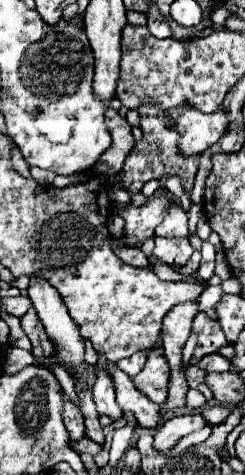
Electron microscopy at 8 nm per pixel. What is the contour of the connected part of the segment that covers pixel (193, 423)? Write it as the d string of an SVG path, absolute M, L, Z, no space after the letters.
M177 415L165 423L161 423L155 429L155 441L153 447L163 451L173 447L181 437L193 433L193 431L201 431L205 427L205 419L201 415Z

